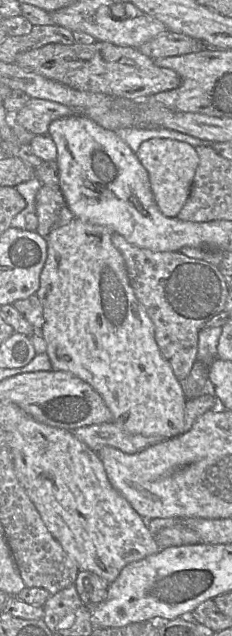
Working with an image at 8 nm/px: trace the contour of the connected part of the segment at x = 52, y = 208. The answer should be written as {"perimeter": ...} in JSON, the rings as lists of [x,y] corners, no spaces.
{"perimeter":[[[41,185],[35,197],[35,215],[38,219],[36,232],[42,237],[68,224],[74,217],[58,185]]]}

